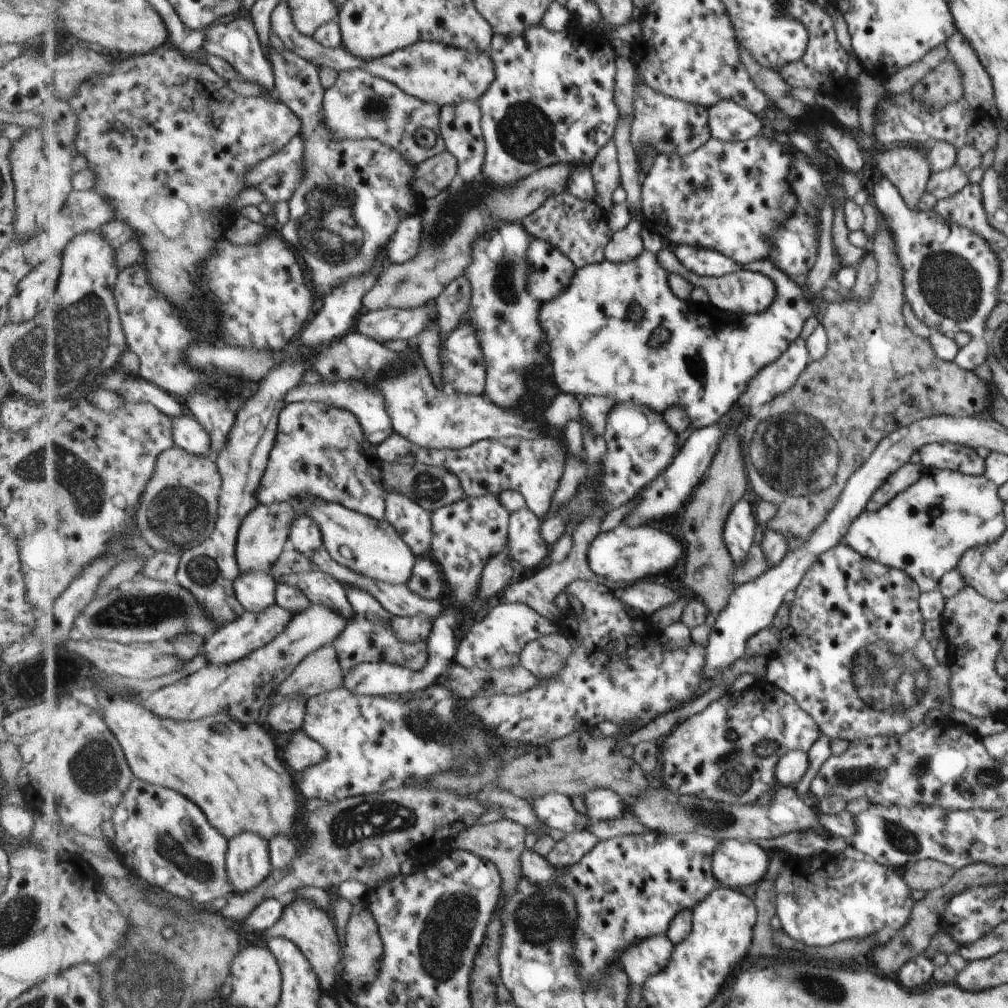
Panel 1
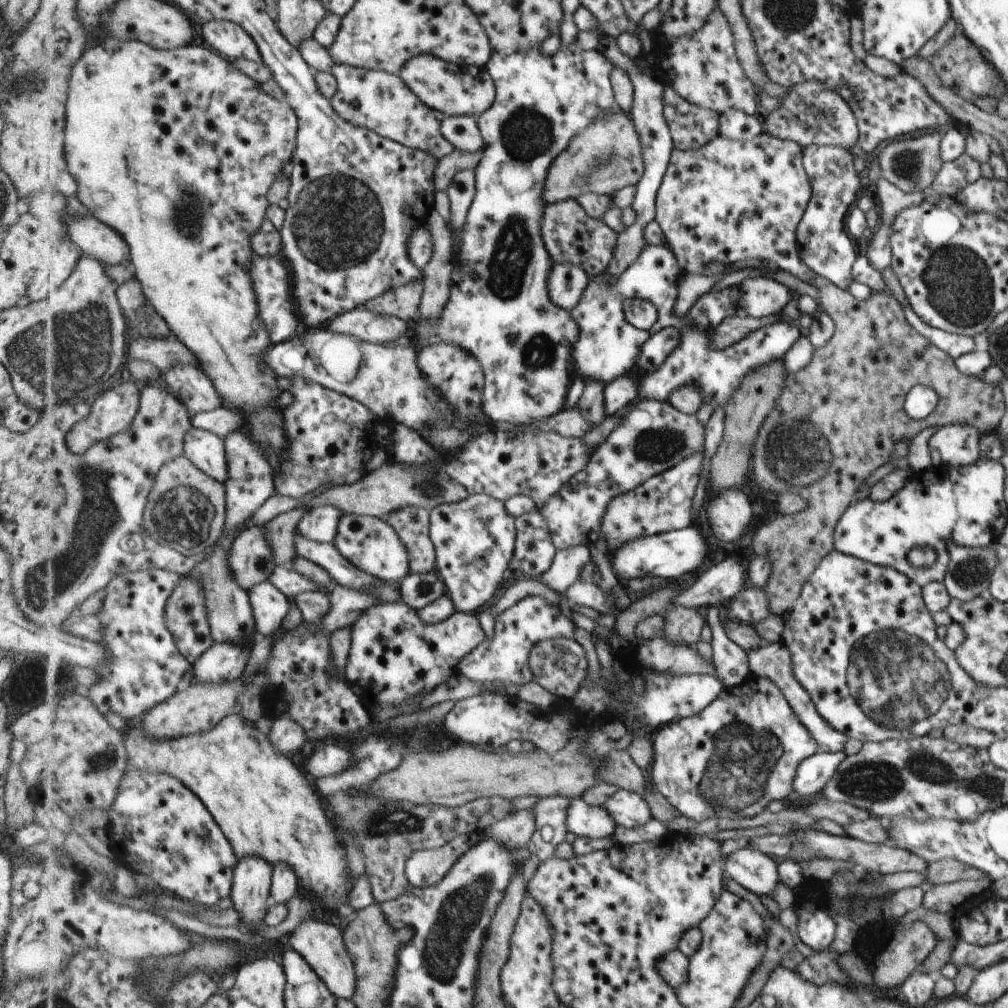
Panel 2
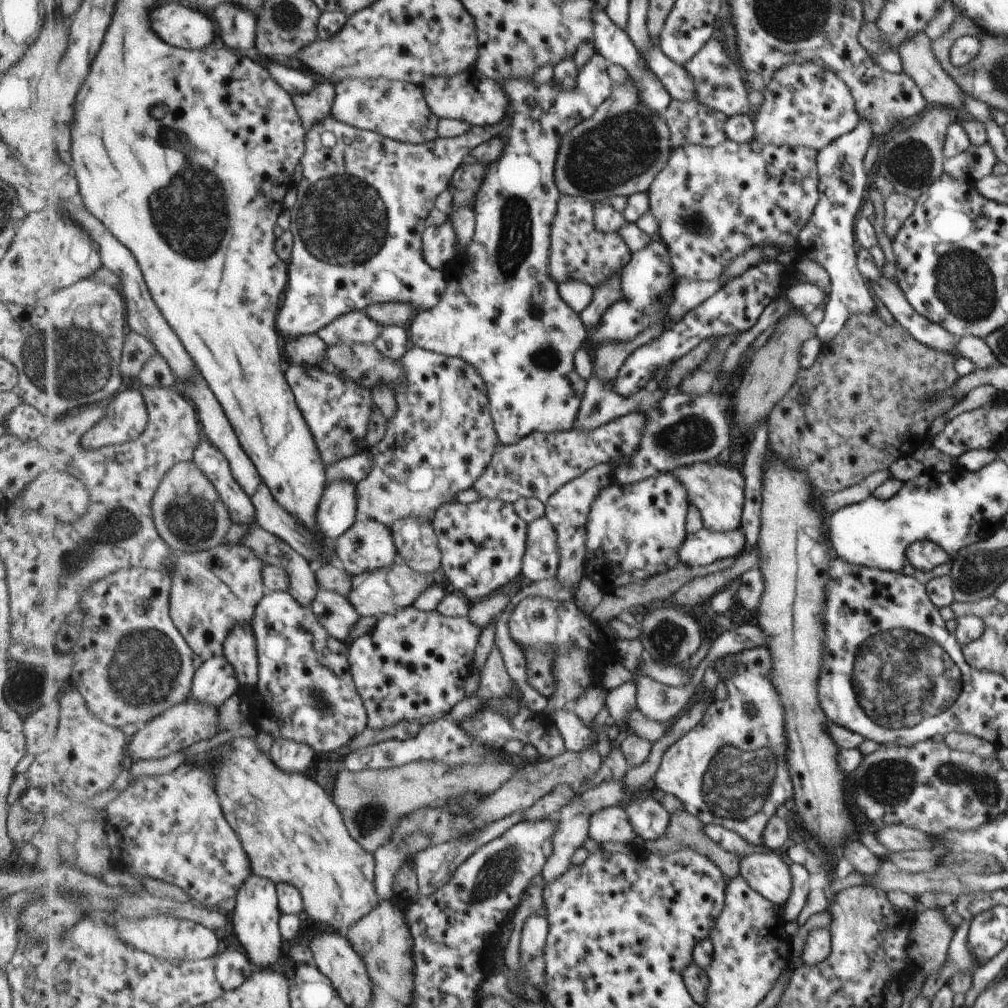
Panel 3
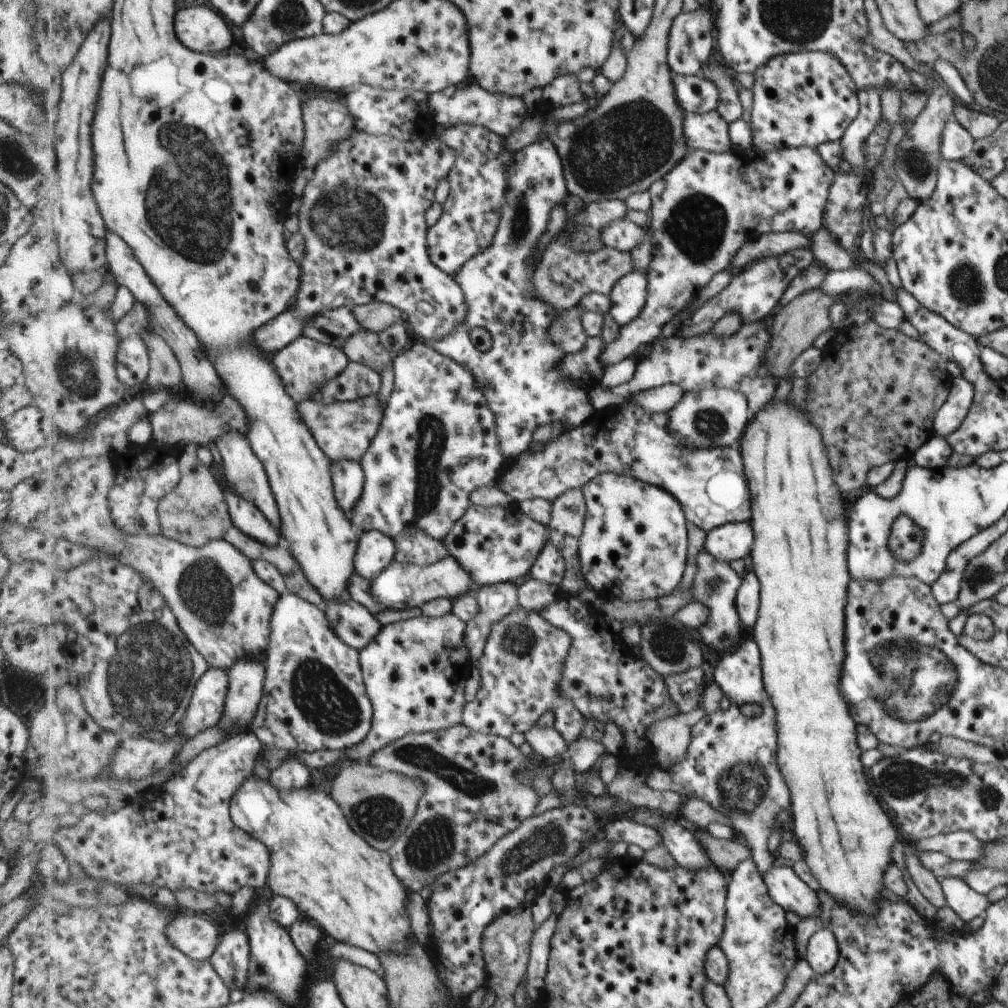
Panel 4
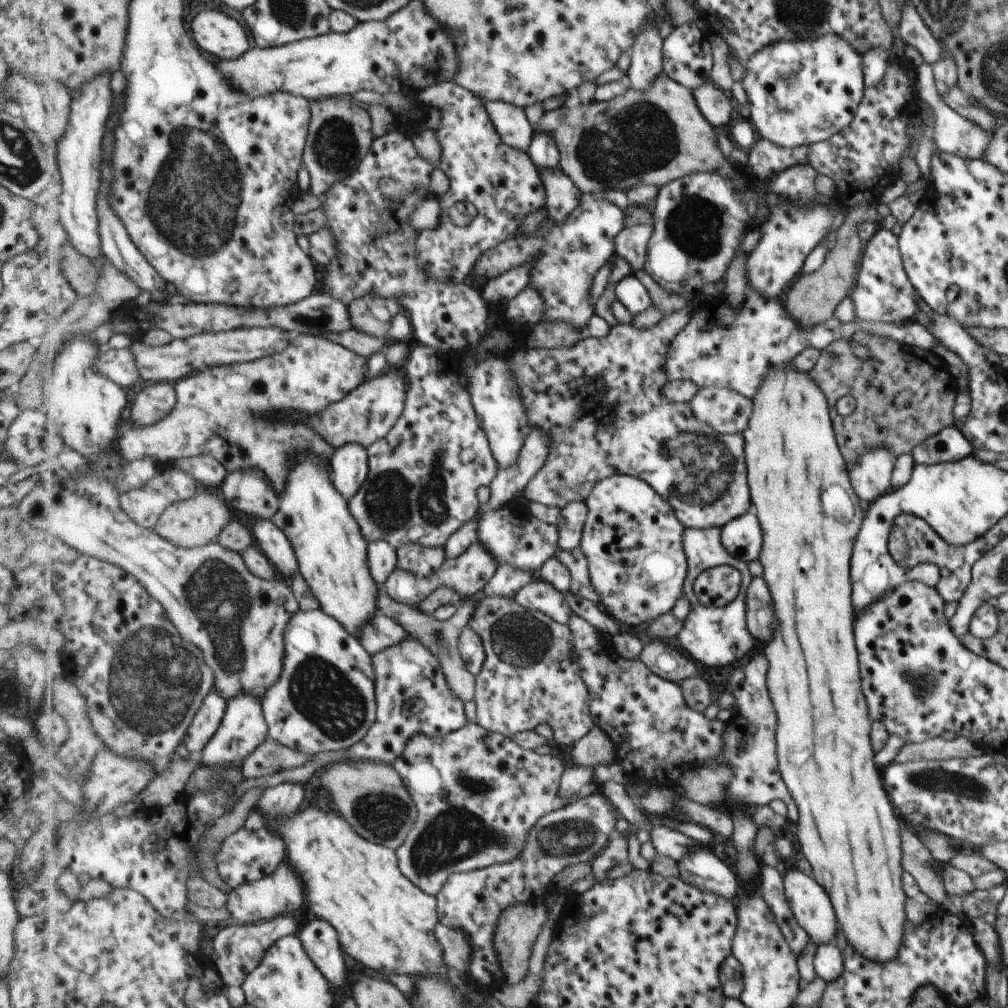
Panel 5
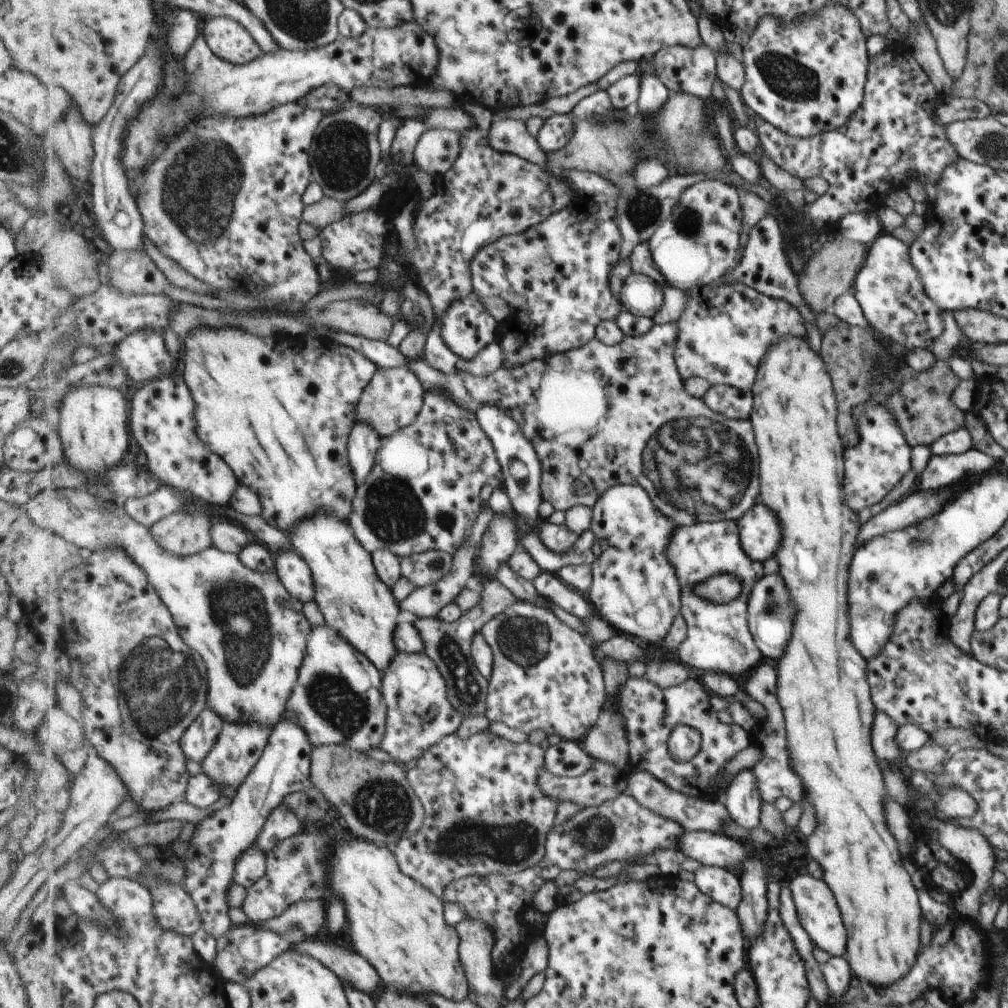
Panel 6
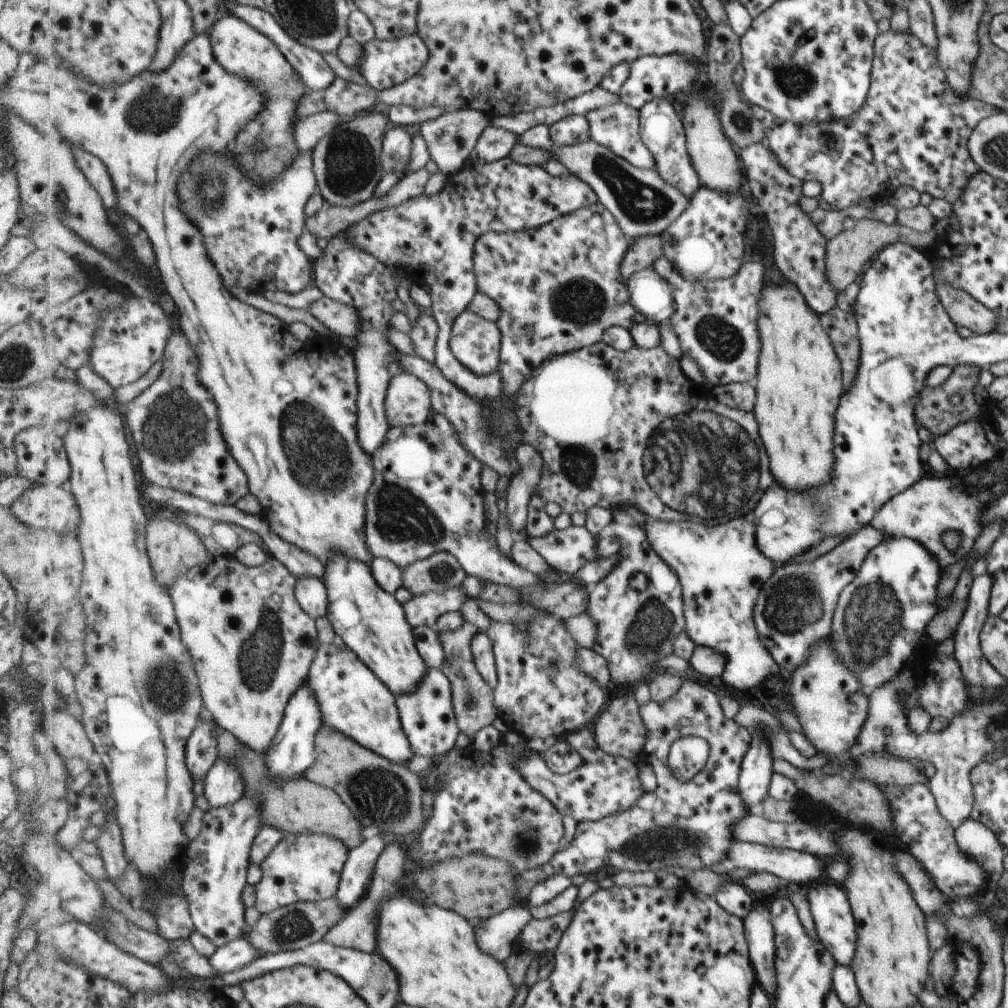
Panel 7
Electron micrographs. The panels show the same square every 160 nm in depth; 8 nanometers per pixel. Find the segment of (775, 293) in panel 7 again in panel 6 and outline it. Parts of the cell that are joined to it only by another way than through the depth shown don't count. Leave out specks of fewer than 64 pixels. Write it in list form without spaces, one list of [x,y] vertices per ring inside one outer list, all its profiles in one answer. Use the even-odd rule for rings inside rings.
[[[787,335],[781,337],[773,345],[769,346],[769,354],[765,354],[765,362],[761,362],[761,374],[757,375],[757,386],[752,386],[751,392],[753,398],[757,398],[757,410],[753,410],[753,434],[757,434],[757,450],[761,450],[761,502],[769,506],[775,514],[781,514],[781,522],[785,522],[785,530],[789,530],[789,538],[785,538],[785,546],[781,546],[781,554],[777,554],[779,562],[779,574],[785,574],[785,582],[789,582],[789,590],[793,590],[793,602],[797,602],[797,638],[793,638],[793,646],[789,646],[789,654],[777,662],[777,670],[781,670],[781,706],[785,706],[785,722],[789,722],[789,742],[793,742],[793,766],[801,770],[801,778],[805,778],[805,792],[811,798],[811,804],[817,814],[817,830],[807,838],[805,848],[809,856],[821,866],[823,870],[823,880],[837,890],[837,902],[841,902],[841,914],[845,914],[845,926],[849,926],[849,942],[847,942],[847,952],[845,958],[851,967],[855,983],[860,983],[872,990],[883,989],[893,985],[900,978],[909,974],[916,962],[917,950],[919,950],[919,922],[921,922],[921,912],[917,906],[917,894],[911,886],[912,880],[909,880],[899,852],[897,844],[887,832],[885,820],[881,816],[883,808],[883,784],[881,784],[881,774],[875,764],[871,746],[869,746],[869,728],[874,721],[873,705],[869,700],[869,691],[867,682],[865,682],[865,660],[855,652],[847,638],[847,604],[845,604],[845,578],[847,578],[847,564],[853,554],[853,542],[856,542],[857,536],[857,516],[843,504],[841,500],[841,478],[843,478],[843,460],[841,460],[841,443],[835,430],[835,396],[831,390],[831,379],[827,375],[827,369],[819,352],[813,351],[806,341],[806,337],[794,337]]]

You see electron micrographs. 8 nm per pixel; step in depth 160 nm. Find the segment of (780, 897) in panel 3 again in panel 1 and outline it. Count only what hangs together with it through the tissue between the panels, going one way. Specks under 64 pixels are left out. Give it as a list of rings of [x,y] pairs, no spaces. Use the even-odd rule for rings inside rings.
[[[721,841],[712,854],[712,874],[720,886],[741,888],[757,884],[767,870],[767,856],[756,844]]]

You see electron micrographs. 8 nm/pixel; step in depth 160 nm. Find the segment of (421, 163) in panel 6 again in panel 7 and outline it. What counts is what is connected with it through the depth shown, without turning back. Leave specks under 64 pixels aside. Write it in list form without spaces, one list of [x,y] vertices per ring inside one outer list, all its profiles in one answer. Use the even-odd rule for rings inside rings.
[[[474,109],[447,111],[437,120],[429,120],[420,126],[420,132],[429,146],[431,160],[437,164],[439,172],[445,176],[453,176],[465,167],[475,155],[474,151],[481,134],[490,127],[489,120],[483,112]]]

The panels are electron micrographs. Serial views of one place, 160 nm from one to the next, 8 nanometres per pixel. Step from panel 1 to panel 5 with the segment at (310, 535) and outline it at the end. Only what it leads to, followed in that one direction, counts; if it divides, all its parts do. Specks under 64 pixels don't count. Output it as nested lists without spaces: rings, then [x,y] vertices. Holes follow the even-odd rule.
[[[349,443],[337,449],[330,462],[333,484],[349,500],[368,480],[370,471],[368,448],[361,443]]]

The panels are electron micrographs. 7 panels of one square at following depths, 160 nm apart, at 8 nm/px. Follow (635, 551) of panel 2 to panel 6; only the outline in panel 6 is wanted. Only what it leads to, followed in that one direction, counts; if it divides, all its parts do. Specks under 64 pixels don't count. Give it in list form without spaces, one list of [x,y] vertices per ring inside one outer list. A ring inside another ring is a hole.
[[[753,506],[753,510],[749,509],[736,522],[742,549],[750,559],[762,563],[775,554],[781,542],[781,526],[767,506]]]

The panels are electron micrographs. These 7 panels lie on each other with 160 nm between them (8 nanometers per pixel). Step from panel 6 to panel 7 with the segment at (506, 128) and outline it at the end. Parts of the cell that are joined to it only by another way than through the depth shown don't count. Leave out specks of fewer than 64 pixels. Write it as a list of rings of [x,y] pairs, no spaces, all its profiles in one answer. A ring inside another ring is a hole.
[[[490,126],[478,139],[474,156],[481,158],[483,162],[498,162],[510,157],[520,140],[520,135],[511,130]]]

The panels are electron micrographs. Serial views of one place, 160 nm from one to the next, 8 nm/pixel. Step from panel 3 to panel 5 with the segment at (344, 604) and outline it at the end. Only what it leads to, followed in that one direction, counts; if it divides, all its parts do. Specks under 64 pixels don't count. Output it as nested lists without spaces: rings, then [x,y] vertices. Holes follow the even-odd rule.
[[[387,615],[375,616],[362,631],[359,640],[373,656],[386,648],[403,642],[410,636],[408,630]]]

